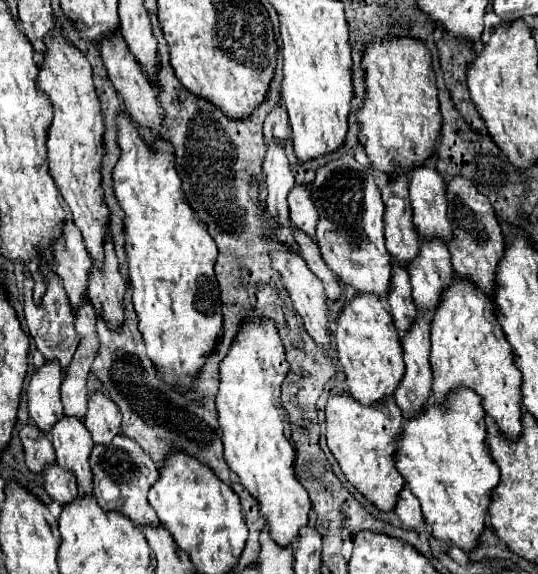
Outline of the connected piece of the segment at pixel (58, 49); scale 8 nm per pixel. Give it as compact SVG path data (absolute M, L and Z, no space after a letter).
M59 28L55 30L55 36L47 36L47 54L43 66L39 68L37 84L49 96L53 106L53 122L47 136L49 172L71 212L73 224L81 230L83 244L93 264L101 268L105 254L103 244L109 230L109 206L105 202L99 172L105 156L105 124L101 104L93 88L91 66L87 58L59 34Z

